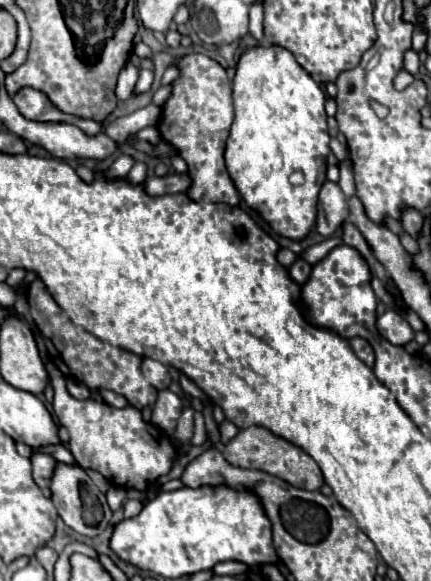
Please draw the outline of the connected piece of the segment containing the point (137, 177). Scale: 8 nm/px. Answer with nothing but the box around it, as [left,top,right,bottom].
[126,162,146,184]

